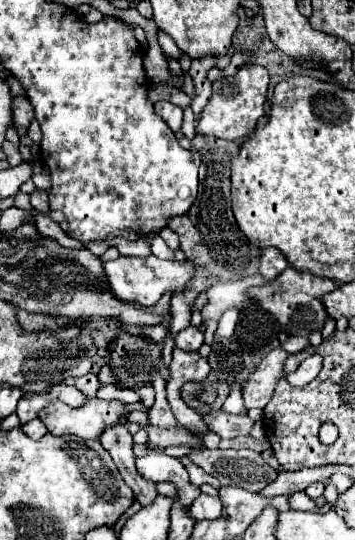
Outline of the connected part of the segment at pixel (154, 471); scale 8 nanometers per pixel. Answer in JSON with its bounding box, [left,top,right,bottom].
[137,453,201,511]

